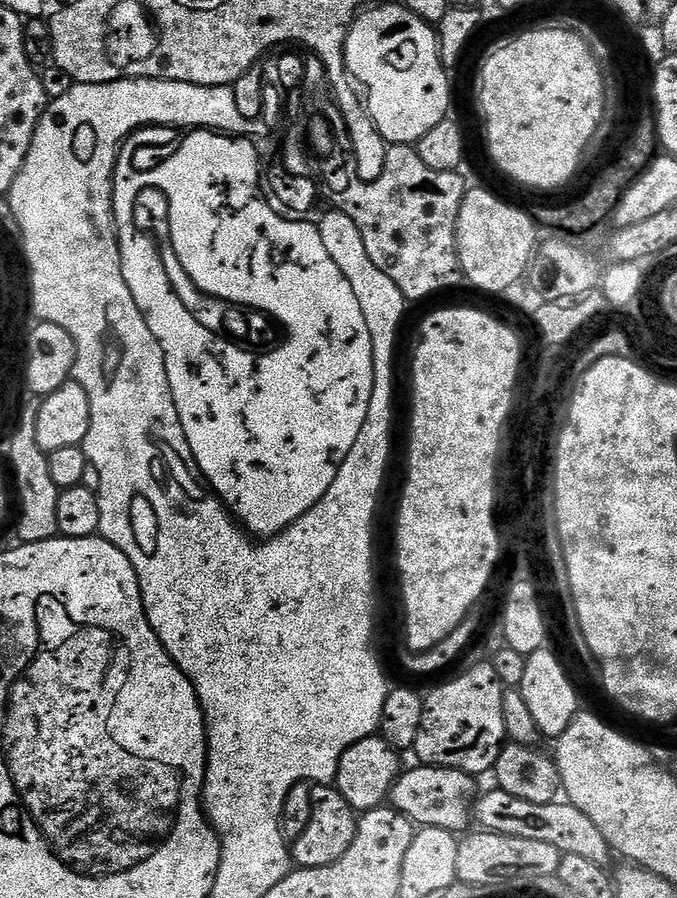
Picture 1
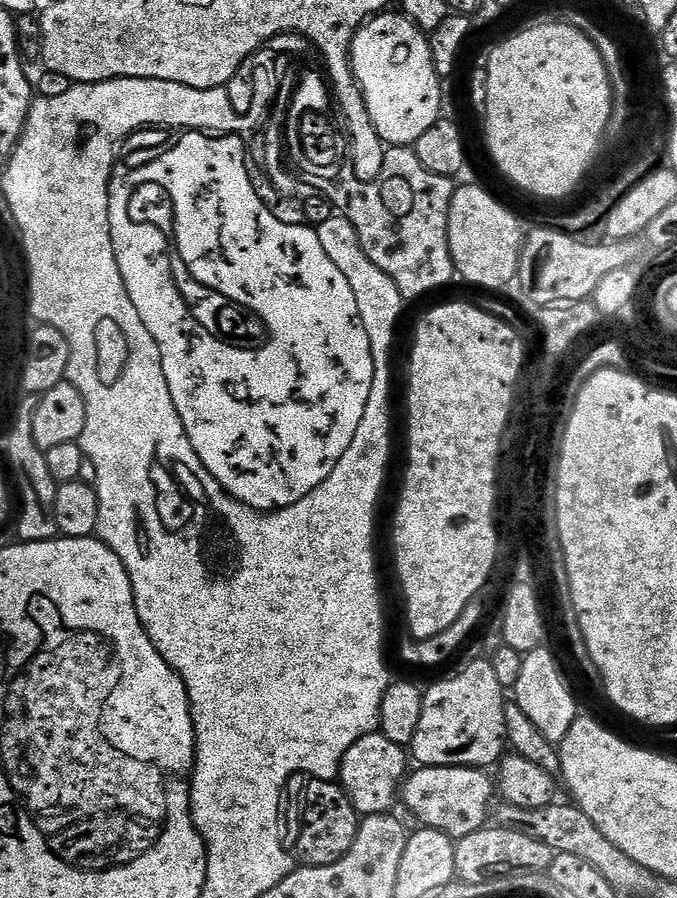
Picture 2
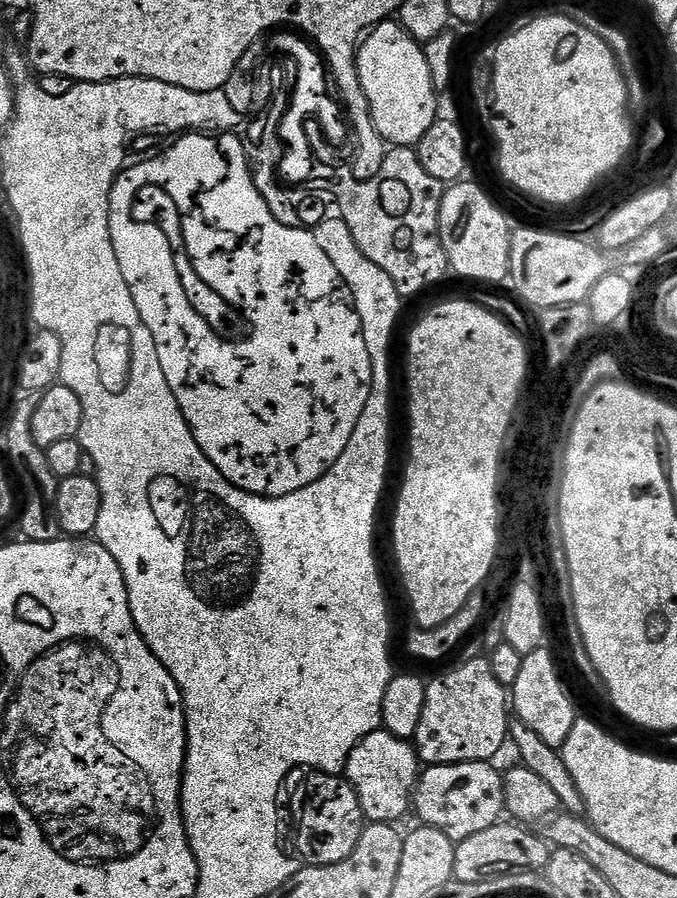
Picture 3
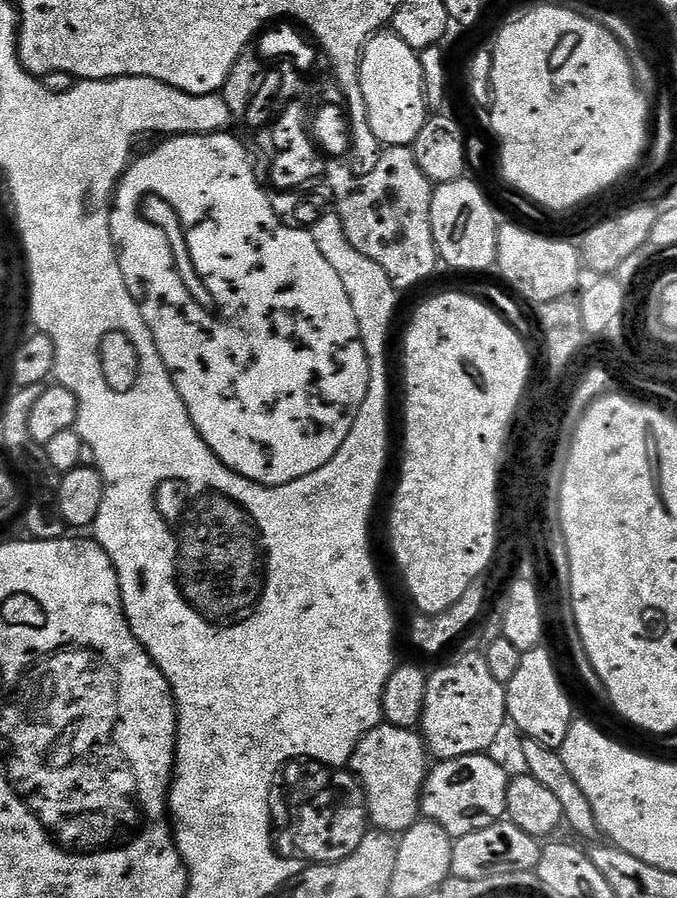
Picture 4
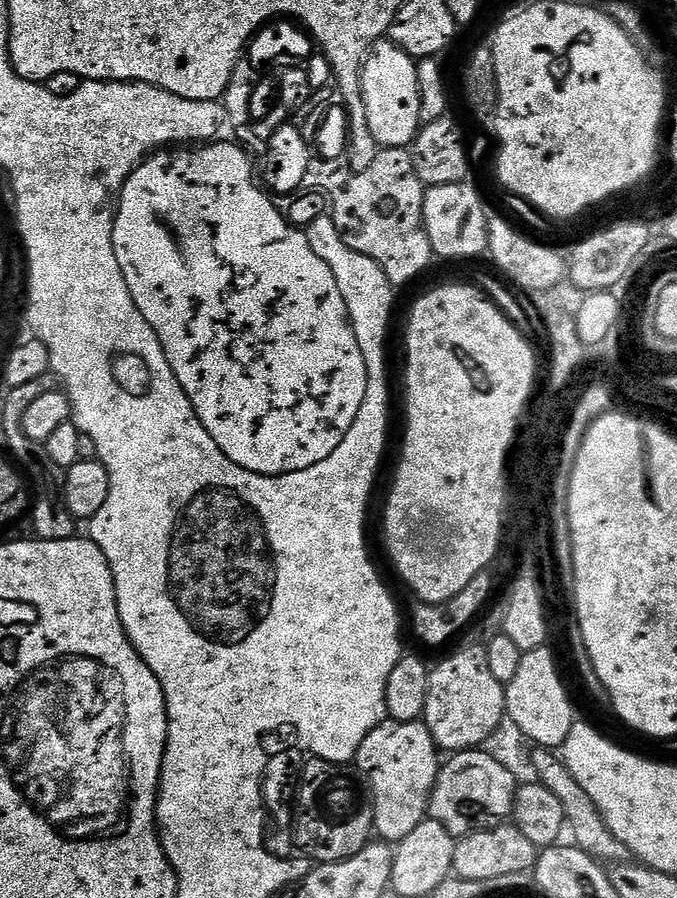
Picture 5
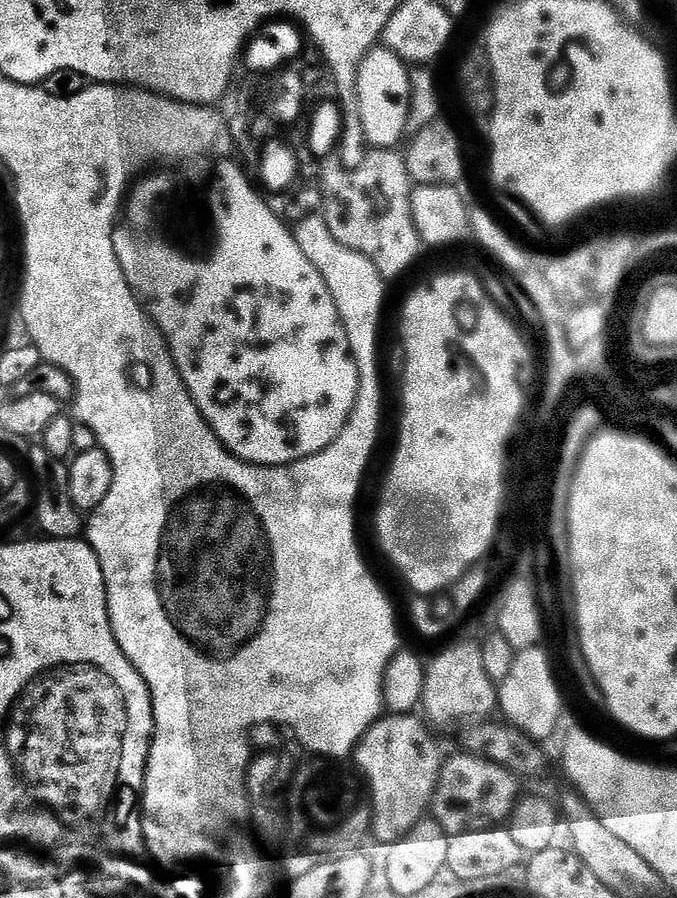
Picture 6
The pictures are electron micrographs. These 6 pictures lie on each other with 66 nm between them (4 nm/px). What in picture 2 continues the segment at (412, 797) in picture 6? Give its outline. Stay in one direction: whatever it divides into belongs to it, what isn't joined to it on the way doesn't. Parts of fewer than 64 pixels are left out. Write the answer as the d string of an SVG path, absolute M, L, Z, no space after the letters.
M377 730L354 742L354 746L346 750L338 782L346 790L357 814L361 817L382 816L391 813L395 809L392 807L398 804L402 785L410 772L408 764L410 765L409 753L401 745L390 742L390 738Z

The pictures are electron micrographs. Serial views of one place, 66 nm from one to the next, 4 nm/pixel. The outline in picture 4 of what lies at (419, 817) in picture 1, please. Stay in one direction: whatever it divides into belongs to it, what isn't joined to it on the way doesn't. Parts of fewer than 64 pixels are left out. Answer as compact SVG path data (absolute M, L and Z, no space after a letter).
M481 754L433 763L424 780L424 790L420 793L423 819L433 820L453 838L499 821L506 813L506 790L510 772L490 757L491 755Z

